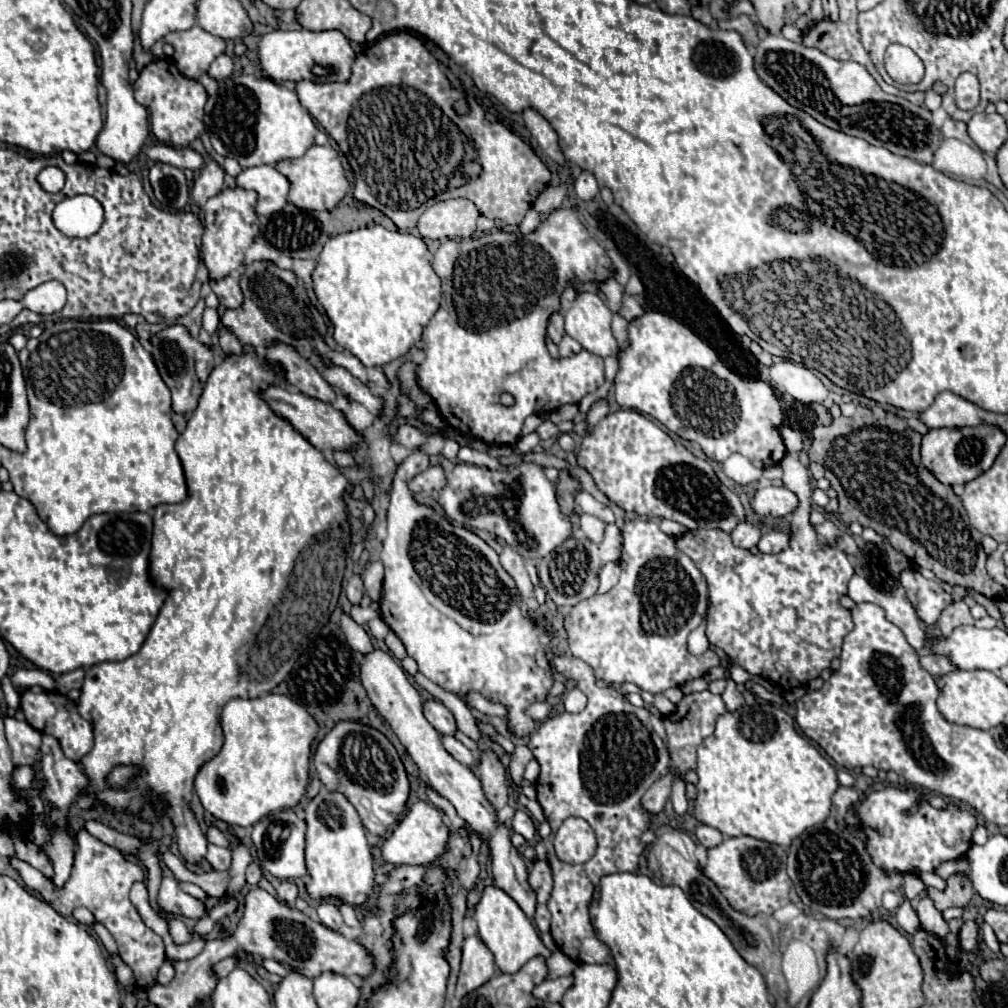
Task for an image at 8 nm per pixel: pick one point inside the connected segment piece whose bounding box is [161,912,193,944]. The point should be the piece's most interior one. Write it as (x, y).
(180, 934)

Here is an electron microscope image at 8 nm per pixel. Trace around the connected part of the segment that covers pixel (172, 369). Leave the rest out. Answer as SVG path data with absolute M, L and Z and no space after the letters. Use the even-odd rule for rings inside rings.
M169 326L169 328L161 330L159 334L155 334L151 338L151 344L153 344L151 354L155 358L159 374L173 394L173 410L177 414L193 412L197 408L203 386L215 366L213 352L207 346L199 344L193 336L189 336L187 328L183 328L183 326Z

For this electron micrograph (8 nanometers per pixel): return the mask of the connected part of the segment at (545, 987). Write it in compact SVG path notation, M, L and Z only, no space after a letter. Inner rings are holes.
M565 976L565 978L555 978L555 980L545 980L539 986L535 986L533 994L539 1000L549 1000L549 1002L561 1002L563 994L567 992L567 988L571 986L573 978Z

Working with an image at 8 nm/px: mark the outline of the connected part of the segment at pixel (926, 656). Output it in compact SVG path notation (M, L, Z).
M926 648L924 653L921 654L920 660L921 666L923 666L923 670L927 670L931 676L943 676L943 674L947 674L947 672L951 672L951 670L955 670L955 666L951 664L951 660L949 658L945 658L945 656L937 656L937 654L933 654L929 648Z

